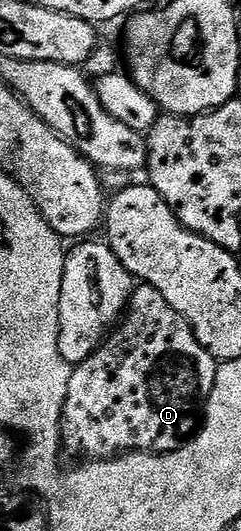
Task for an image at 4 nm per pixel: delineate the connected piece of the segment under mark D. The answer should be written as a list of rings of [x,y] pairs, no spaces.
[[[146,285],[134,288],[125,318],[104,339],[103,344],[84,363],[78,364],[69,377],[69,393],[59,424],[66,454],[109,459],[132,451],[162,453],[175,451],[196,434],[201,412],[213,393],[219,363],[191,332],[191,324],[157,293]]]

